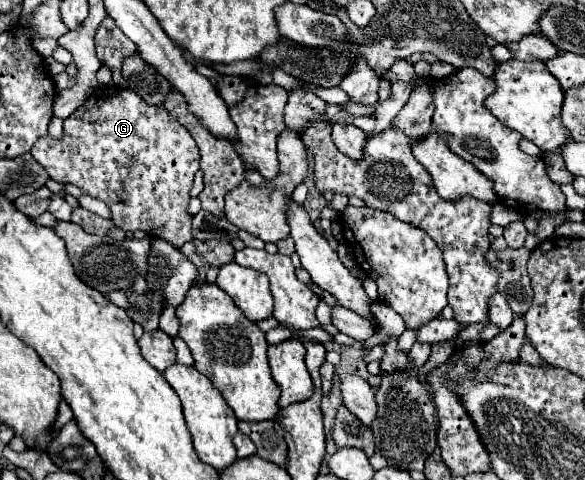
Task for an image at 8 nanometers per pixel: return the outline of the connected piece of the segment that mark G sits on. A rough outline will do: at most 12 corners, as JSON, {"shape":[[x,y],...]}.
{"shape":[[97,88],[39,138],[55,182],[175,248],[199,148],[163,106]]}

